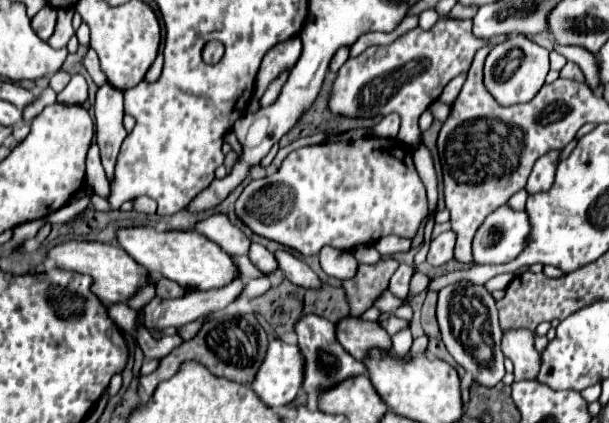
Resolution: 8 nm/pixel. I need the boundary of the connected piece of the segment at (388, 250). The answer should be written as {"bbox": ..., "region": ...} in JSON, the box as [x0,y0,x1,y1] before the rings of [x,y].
{"bbox":[374,235,412,256],"region":[[[395,235],[379,239],[374,247],[382,256],[391,256],[398,252],[407,252],[411,248],[412,240]]]}

